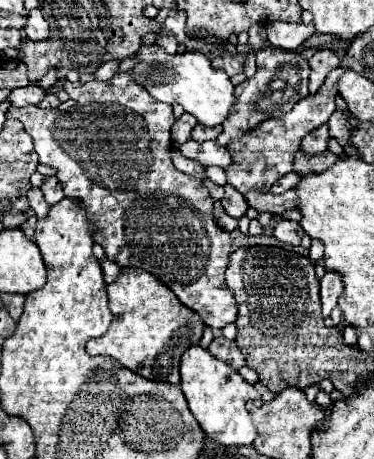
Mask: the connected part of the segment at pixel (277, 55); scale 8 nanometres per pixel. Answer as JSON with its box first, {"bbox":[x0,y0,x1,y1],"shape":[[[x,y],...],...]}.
{"bbox":[215,47,309,147],"shape":[[[265,47],[257,51],[257,73],[235,87],[237,103],[223,121],[223,131],[215,141],[225,147],[233,137],[241,137],[241,133],[253,129],[261,121],[291,111],[293,105],[309,93],[309,73],[309,61],[303,59],[303,53],[299,51],[289,51],[283,47]]]}

